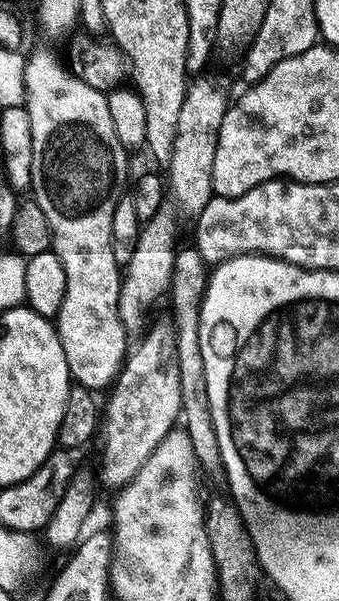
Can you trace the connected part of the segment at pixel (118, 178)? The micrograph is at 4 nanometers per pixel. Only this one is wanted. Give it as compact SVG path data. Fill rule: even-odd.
M34 52L31 56L27 55L25 61L24 86L26 87L26 102L24 107L28 114L28 122L32 122L32 166L28 173L28 179L30 179L30 188L34 191L31 192L32 199L38 203L40 210L44 210L44 218L48 218L52 250L58 255L60 262L64 266L64 278L66 279L64 302L60 302L60 310L56 317L60 346L64 346L64 358L68 362L70 379L75 385L91 390L99 390L98 388L106 390L111 387L128 355L128 347L126 348L128 333L120 322L120 310L118 309L123 273L116 262L116 257L112 255L112 214L116 214L116 206L120 203L128 188L128 180L126 184L126 156L128 156L128 149L120 142L120 138L116 138L116 130L112 127L112 118L108 115L106 93L88 86L88 82L82 81L81 75L75 74L73 71L70 73L50 52Z

